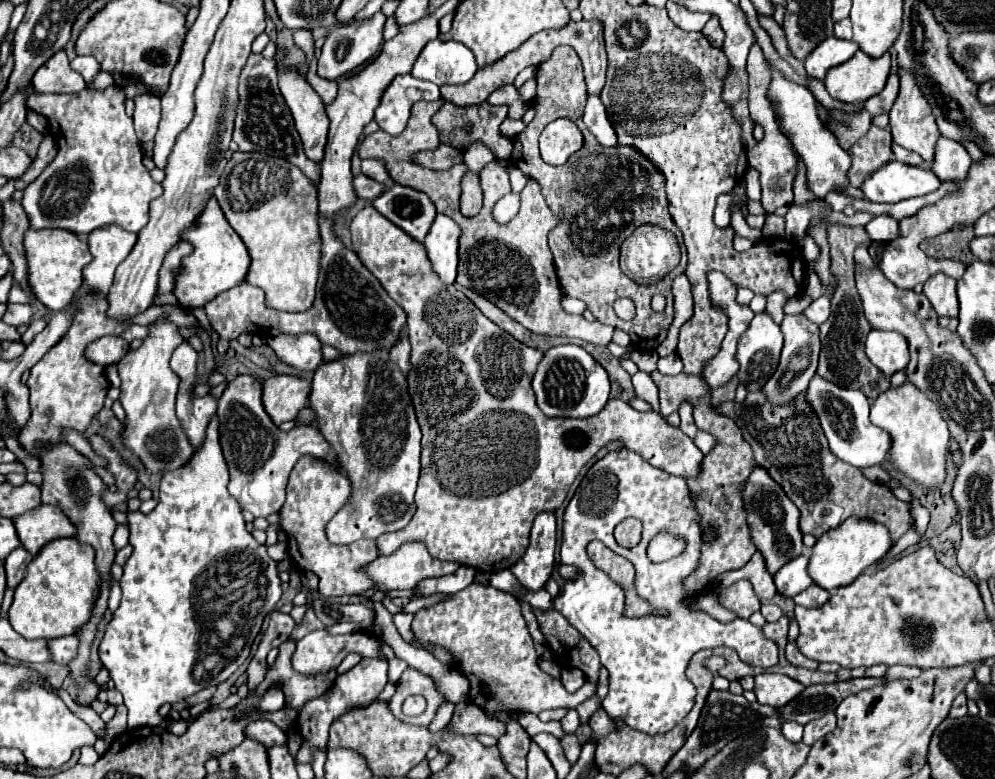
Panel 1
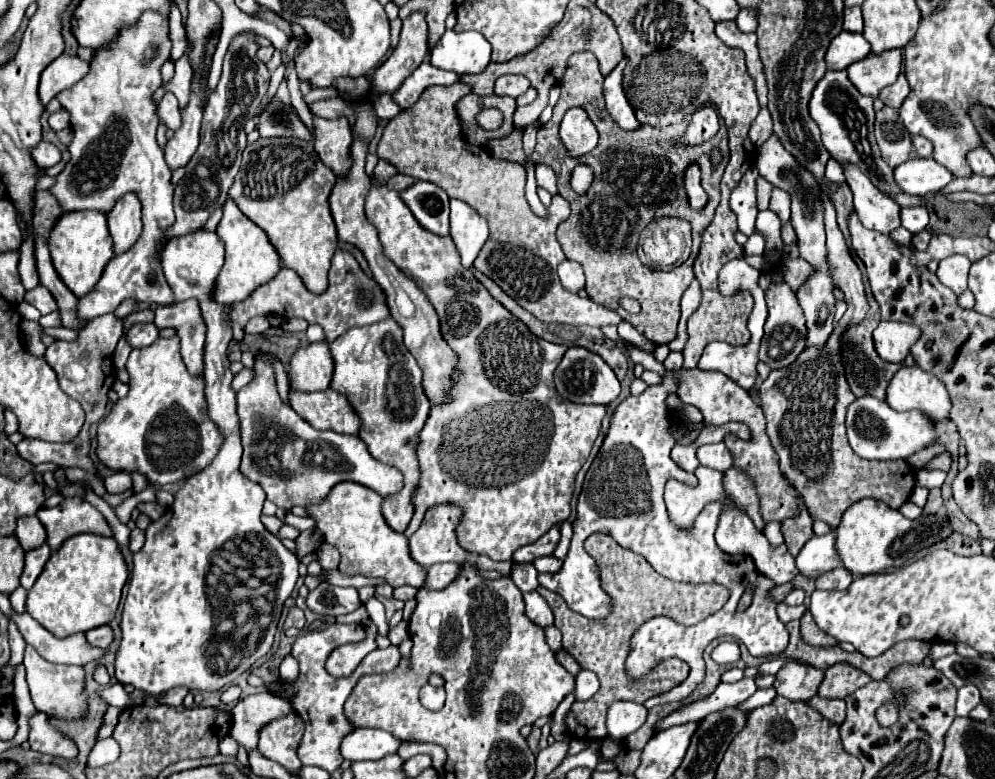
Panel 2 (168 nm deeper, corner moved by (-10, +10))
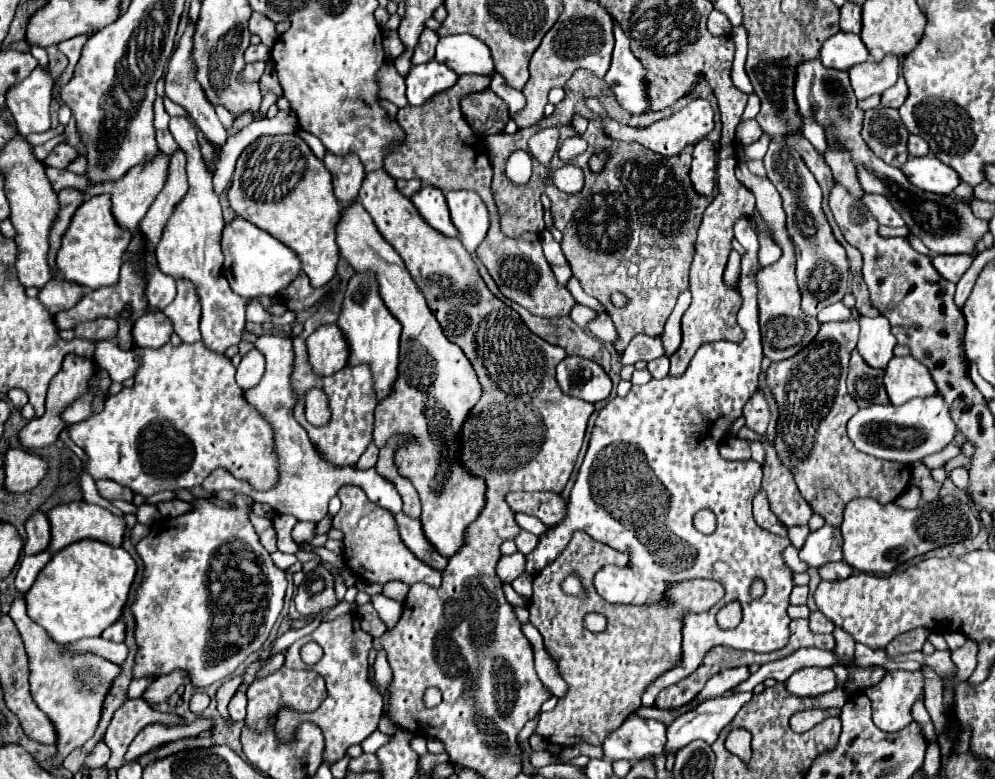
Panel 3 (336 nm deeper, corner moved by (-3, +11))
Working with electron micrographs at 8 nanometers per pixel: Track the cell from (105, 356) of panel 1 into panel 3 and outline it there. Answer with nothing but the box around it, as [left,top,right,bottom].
[131,313,173,349]

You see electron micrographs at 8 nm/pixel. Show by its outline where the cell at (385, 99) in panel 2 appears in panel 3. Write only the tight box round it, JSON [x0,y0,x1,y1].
[377,61,407,107]

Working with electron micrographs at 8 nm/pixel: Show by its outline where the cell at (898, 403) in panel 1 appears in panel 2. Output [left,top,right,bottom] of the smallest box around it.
[886,366,950,422]

